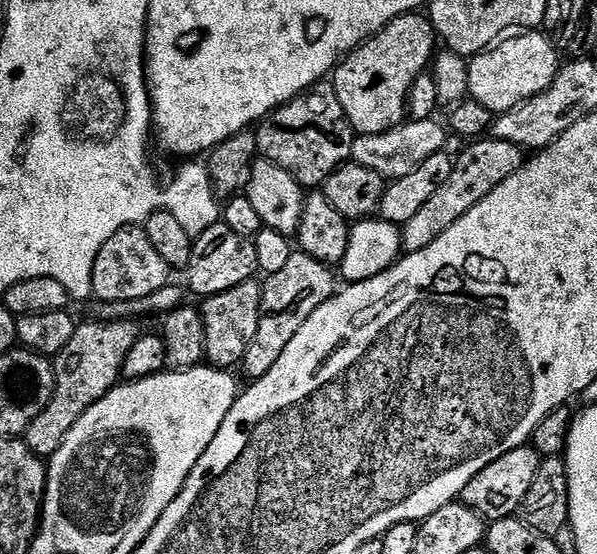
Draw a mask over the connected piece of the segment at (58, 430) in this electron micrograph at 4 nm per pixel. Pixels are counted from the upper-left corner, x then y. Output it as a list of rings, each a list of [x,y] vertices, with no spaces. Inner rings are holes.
[[[133,320],[92,321],[85,323],[82,321],[78,325],[75,336],[71,336],[71,340],[67,340],[67,348],[60,350],[52,359],[55,379],[53,395],[47,408],[43,408],[43,412],[39,412],[39,416],[35,416],[35,420],[23,435],[23,440],[31,448],[31,452],[42,460],[52,458],[54,452],[63,444],[67,432],[71,432],[71,428],[81,419],[83,412],[87,412],[87,408],[94,406],[108,390],[112,390],[114,386],[118,385],[123,360],[127,356],[127,352],[131,352],[131,348],[135,348],[138,338],[143,333],[142,327],[137,327],[138,323]]]

